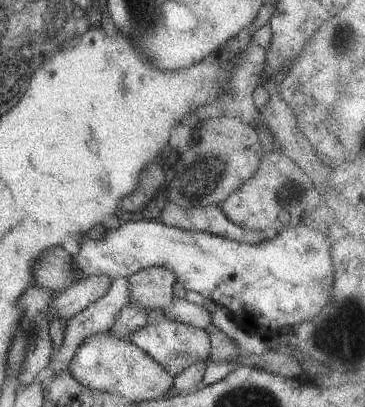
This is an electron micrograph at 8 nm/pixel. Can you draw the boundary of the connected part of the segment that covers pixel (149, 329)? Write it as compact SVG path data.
M164 318L159 324L145 324L141 329L131 334L129 338L142 351L149 354L157 363L161 364L169 375L177 375L186 367L194 363L209 362L210 339L206 330L170 318Z

